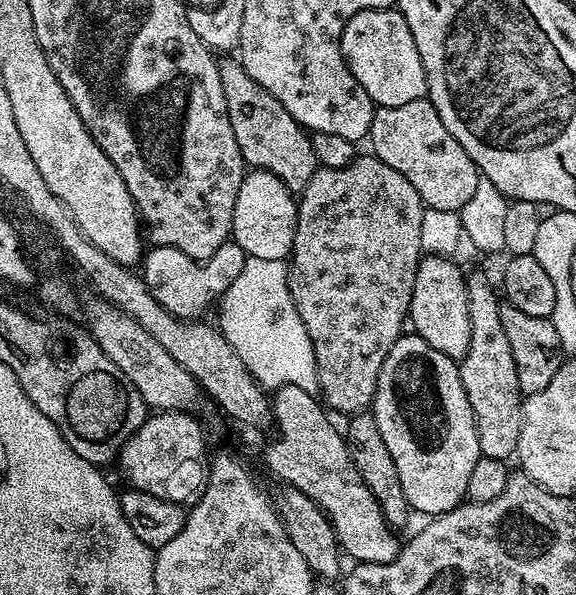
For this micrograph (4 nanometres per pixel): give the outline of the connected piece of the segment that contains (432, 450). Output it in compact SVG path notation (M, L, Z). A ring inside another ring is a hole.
M403 335L383 359L371 412L375 423L379 423L379 435L383 435L387 451L391 451L391 459L395 459L395 471L399 471L399 483L403 483L410 510L436 515L451 511L466 500L467 479L482 455L471 403L467 403L467 391L463 391L461 371L454 358L435 351L422 337Z

